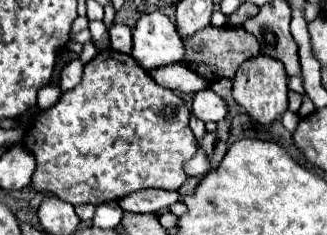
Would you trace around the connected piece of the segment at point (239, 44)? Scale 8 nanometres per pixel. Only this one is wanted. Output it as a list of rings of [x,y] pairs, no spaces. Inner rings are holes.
[[[208,25],[208,27],[204,27],[202,31],[198,31],[198,33],[190,35],[190,37],[182,37],[182,43],[186,47],[186,57],[182,59],[182,63],[186,67],[190,67],[194,73],[198,73],[204,81],[216,81],[220,77],[234,79],[236,69],[246,59],[252,59],[254,55],[260,53],[260,45],[258,45],[254,35],[250,35],[242,27],[228,27],[228,25],[224,25],[224,27]],[[192,59],[206,59],[206,61],[194,63]]]

